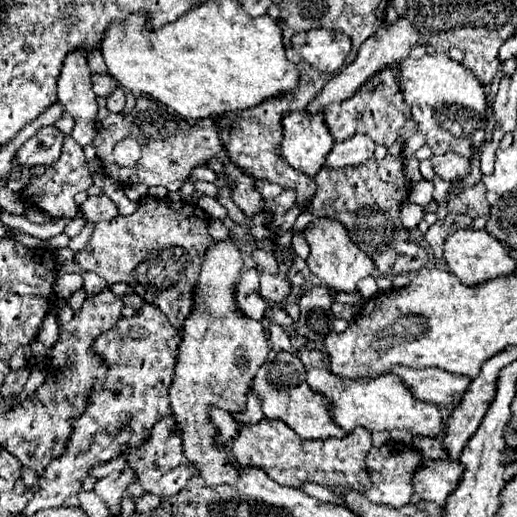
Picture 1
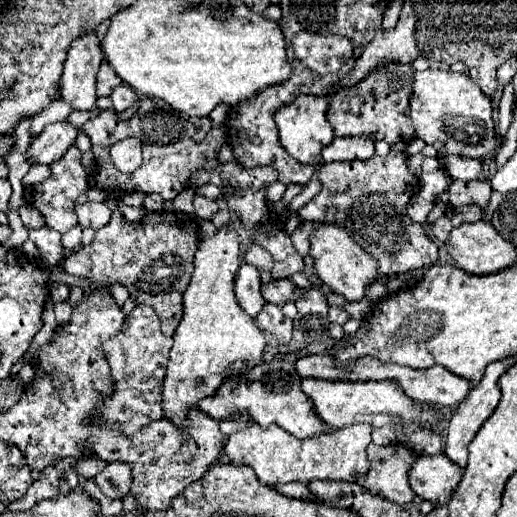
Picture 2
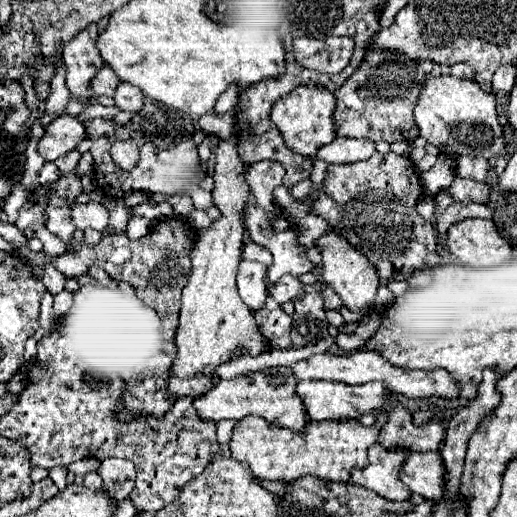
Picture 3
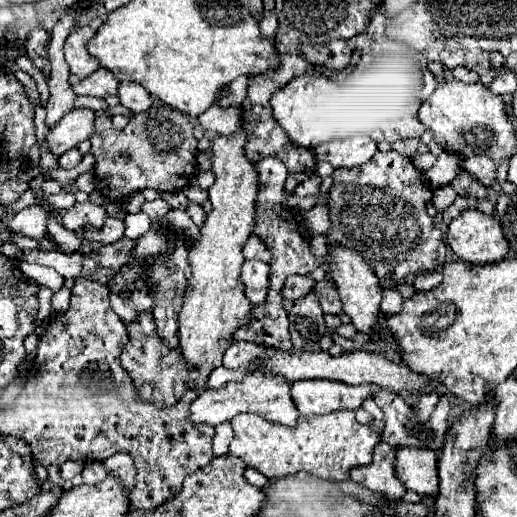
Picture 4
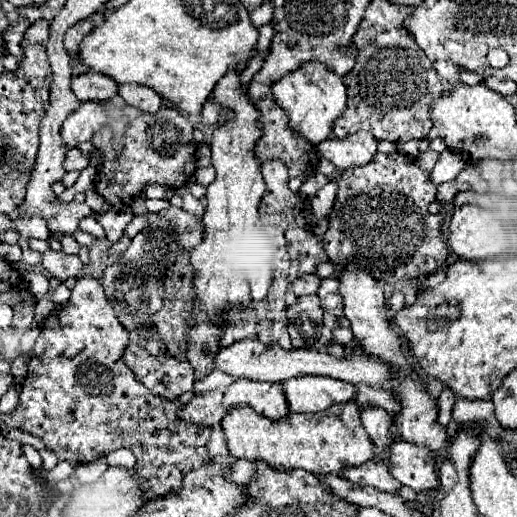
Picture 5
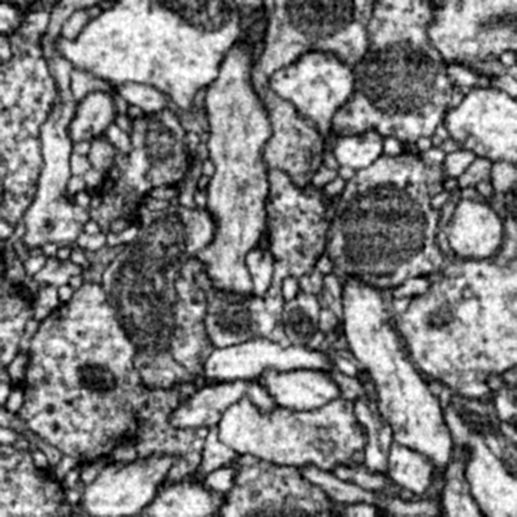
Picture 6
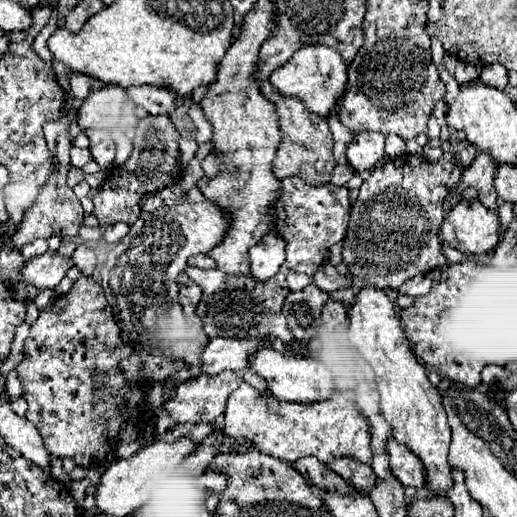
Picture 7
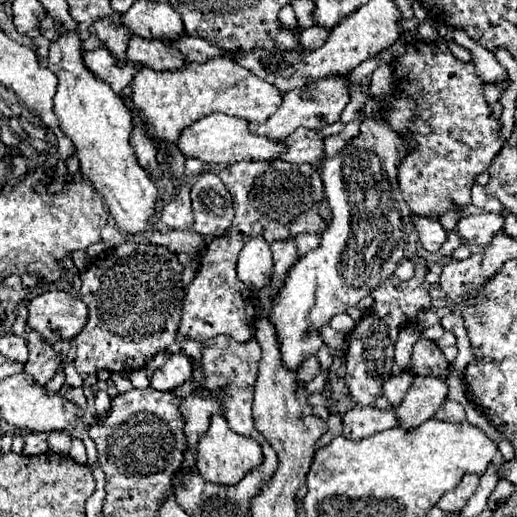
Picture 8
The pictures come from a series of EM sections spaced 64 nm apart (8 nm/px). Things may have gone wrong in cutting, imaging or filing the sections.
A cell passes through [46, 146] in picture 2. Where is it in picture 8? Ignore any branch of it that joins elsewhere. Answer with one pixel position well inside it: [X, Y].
[419, 403]

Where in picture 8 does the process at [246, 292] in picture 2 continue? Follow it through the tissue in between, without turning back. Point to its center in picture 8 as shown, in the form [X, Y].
[255, 264]

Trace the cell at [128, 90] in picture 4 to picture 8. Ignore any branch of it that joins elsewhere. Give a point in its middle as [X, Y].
[363, 421]

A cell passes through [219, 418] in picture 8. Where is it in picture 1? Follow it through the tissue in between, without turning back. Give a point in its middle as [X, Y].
[307, 143]

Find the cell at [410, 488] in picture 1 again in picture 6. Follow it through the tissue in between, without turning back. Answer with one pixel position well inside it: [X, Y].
[361, 476]

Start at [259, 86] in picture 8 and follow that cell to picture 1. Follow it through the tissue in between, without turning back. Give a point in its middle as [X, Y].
[275, 447]

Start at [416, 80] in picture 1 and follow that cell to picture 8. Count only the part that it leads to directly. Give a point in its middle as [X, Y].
[23, 402]

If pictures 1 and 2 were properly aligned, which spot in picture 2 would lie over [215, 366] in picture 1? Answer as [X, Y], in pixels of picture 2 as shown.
[208, 373]

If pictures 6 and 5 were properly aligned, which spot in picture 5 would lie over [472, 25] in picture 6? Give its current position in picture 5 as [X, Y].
[461, 24]

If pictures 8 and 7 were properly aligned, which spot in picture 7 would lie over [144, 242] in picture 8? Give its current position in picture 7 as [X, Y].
[373, 285]

